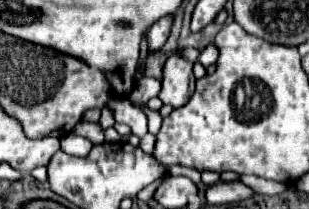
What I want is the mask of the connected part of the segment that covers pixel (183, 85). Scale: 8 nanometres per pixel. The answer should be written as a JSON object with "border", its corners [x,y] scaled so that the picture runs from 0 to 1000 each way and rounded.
{"border":[[[576,254],[550,263],[528,321],[524,411],[511,455],[528,498],[589,512],[621,455],[615,435],[621,368],[628,368],[621,301],[595,292]]]}

